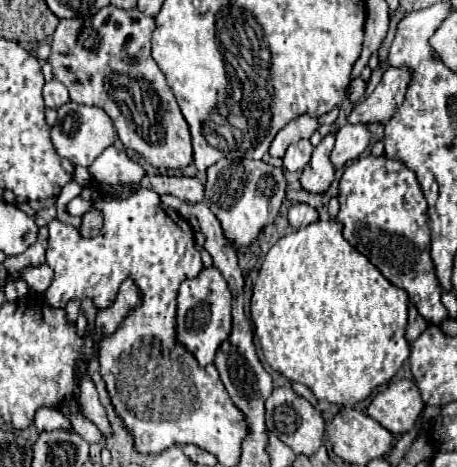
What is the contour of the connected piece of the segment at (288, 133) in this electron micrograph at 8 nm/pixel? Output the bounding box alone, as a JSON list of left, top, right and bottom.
[270,115,320,157]

